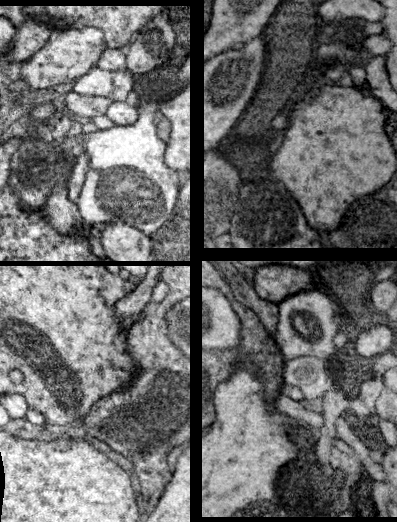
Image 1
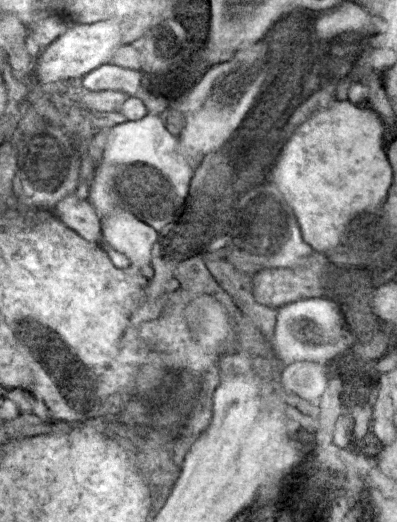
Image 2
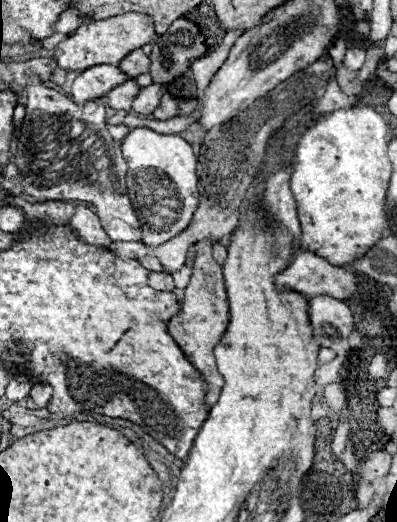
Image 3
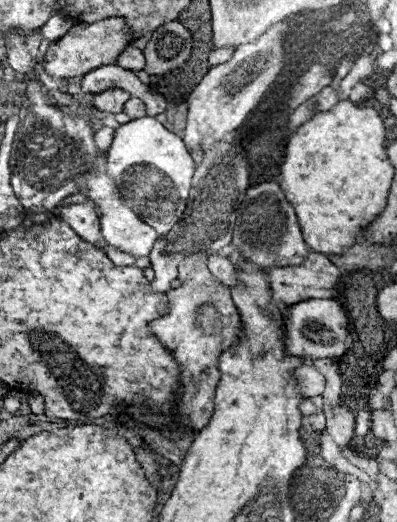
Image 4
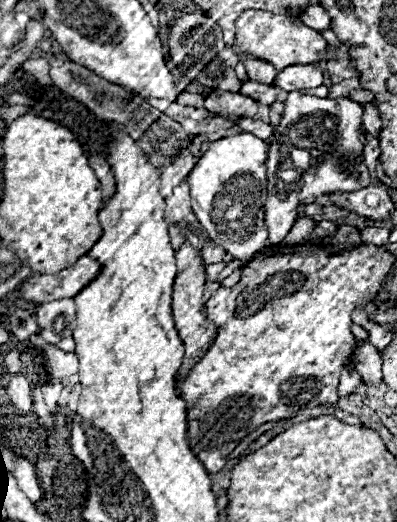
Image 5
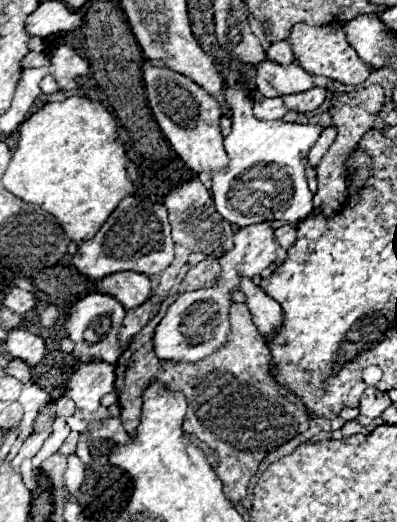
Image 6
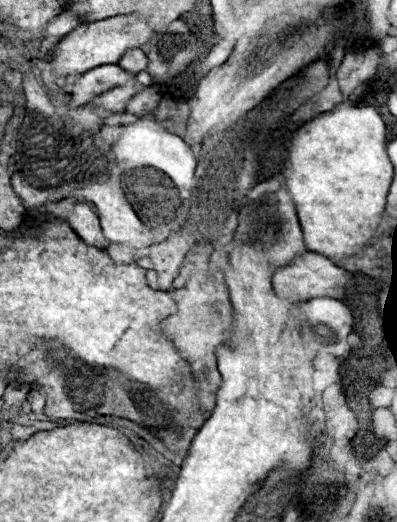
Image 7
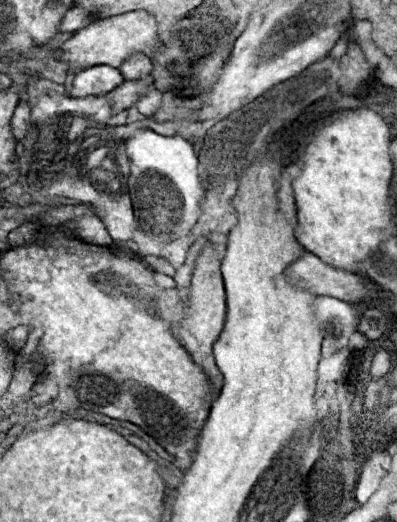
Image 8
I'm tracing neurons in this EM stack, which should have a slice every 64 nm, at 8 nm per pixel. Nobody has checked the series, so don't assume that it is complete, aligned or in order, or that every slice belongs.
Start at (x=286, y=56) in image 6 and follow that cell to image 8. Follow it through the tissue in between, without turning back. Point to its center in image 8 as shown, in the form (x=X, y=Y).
(x=136, y=68)

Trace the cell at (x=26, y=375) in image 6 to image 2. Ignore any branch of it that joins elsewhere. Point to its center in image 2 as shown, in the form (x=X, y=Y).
(x=389, y=362)

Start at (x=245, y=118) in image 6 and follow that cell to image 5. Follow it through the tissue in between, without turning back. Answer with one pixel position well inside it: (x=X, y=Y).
(x=227, y=185)

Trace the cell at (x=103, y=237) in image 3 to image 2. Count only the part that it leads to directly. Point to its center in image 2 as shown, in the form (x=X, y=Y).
(x=78, y=215)

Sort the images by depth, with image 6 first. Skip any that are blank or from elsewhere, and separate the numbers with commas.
6, 1, 2, 4, 7, 3, 8, 5

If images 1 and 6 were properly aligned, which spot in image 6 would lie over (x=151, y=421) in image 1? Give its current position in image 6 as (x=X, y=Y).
(x=236, y=417)

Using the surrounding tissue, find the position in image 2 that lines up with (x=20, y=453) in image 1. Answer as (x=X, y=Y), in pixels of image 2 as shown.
(x=29, y=449)

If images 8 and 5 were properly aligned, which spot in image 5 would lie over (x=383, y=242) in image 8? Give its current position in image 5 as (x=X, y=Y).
(x=13, y=242)

